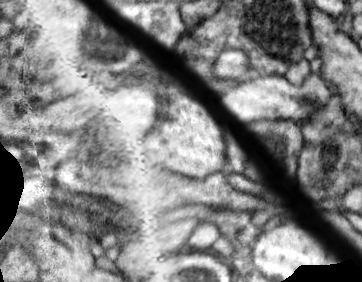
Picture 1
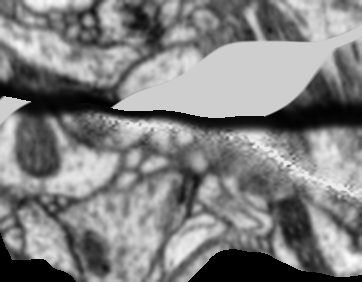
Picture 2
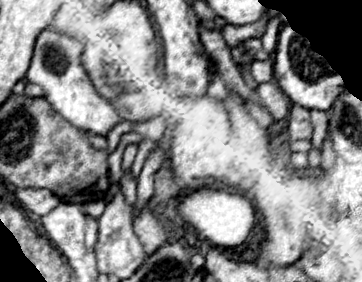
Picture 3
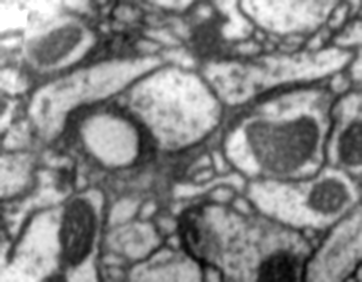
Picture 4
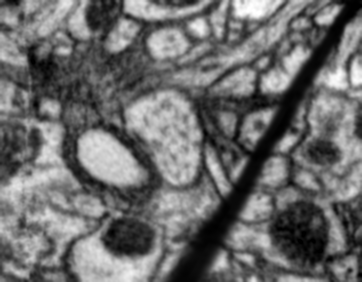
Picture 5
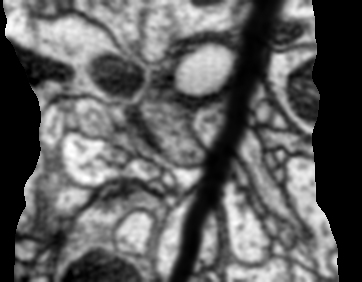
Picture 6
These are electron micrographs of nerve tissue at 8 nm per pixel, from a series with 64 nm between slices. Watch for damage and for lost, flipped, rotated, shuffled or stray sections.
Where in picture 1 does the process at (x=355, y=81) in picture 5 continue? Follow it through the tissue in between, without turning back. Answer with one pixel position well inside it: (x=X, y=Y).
(x=360, y=199)

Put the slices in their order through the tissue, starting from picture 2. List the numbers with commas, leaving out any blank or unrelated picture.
2, 4, 3, 1, 6, 5

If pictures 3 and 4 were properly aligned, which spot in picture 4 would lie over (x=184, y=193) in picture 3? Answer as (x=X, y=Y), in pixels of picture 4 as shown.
(x=144, y=154)

